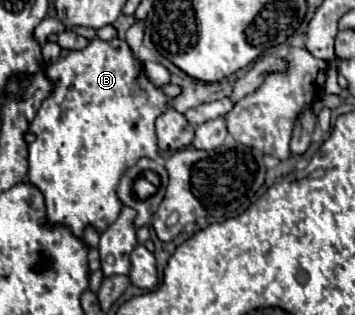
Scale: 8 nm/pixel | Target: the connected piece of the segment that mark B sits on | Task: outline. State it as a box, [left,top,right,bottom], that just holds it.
[29,26,167,238]

